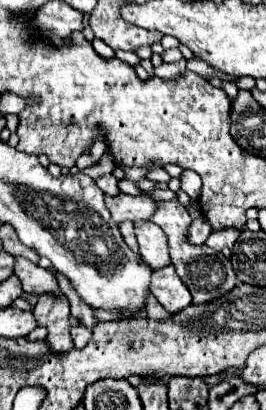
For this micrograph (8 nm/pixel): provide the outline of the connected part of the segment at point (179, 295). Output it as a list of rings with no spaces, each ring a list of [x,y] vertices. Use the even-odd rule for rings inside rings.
[[[166,266],[166,270],[154,270],[150,292],[156,296],[156,300],[170,312],[180,312],[182,308],[192,304],[192,296],[184,282],[178,278],[174,266]]]

